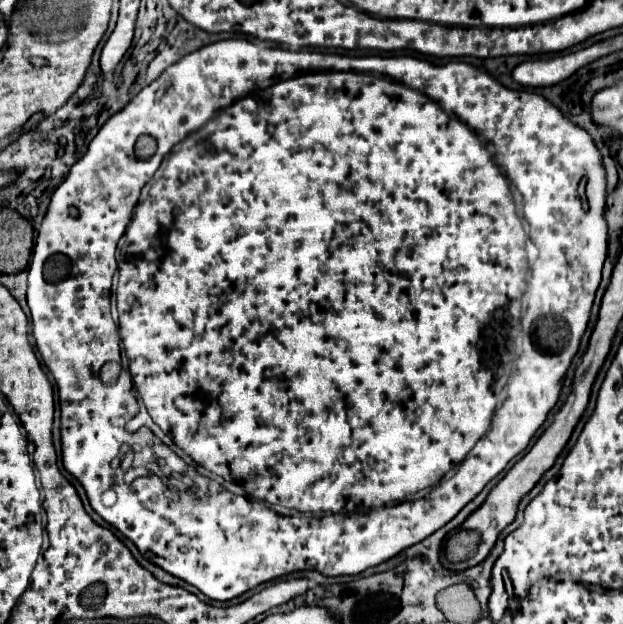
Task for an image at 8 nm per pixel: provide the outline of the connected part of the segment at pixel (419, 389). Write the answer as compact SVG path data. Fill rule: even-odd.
M250 36L250 37L249 37L249 39L244 39L244 38L240 38L240 39L228 39L228 40L220 40L220 42L214 42L214 44L208 44L208 46L204 46L204 48L200 48L200 50L196 50L196 52L192 52L192 56L190 56L190 54L188 54L188 56L184 56L184 58L182 58L182 60L180 60L180 62L176 62L176 64L172 64L172 66L168 66L168 68L166 68L166 70L164 70L164 72L162 72L162 76L160 76L160 78L158 78L158 80L154 80L154 82L152 82L152 84L150 84L150 86L146 86L146 88L144 88L144 90L142 90L142 92L140 92L140 94L138 94L138 96L134 96L134 98L132 98L132 100L130 100L130 102L128 102L128 104L126 104L126 106L124 106L124 108L122 108L122 110L120 110L120 112L116 112L116 114L114 114L114 116L112 116L112 118L110 118L110 120L108 120L108 122L106 122L106 124L104 124L104 126L102 126L102 128L100 128L100 132L98 132L98 134L96 134L96 138L94 138L94 140L92 140L92 142L90 142L90 146L88 146L88 150L86 150L86 154L84 154L84 156L82 156L82 158L80 158L80 160L78 160L78 162L76 162L76 164L74 164L74 166L72 166L72 168L70 168L70 174L68 174L68 176L66 176L66 180L64 180L64 182L62 182L62 184L60 184L60 186L58 186L58 188L56 188L56 192L54 192L54 194L52 194L52 200L50 200L50 206L48 206L48 212L46 212L46 216L44 216L44 222L42 222L42 226L40 226L40 230L38 230L38 238L36 238L36 246L34 246L34 254L32 254L32 264L30 264L30 268L28 268L28 270L30 270L30 276L36 276L36 284L34 284L34 304L28 304L28 306L30 306L30 312L32 312L32 332L34 332L34 338L36 338L36 348L38 348L38 352L40 352L40 356L42 356L42 360L44 360L44 364L46 364L46 366L48 366L48 370L50 370L50 372L52 372L52 376L54 376L54 380L56 380L56 386L58 386L58 394L60 394L60 410L62 410L62 464L63 464L63 466L64 466L64 468L66 468L66 470L68 470L68 472L70 472L70 474L74 474L74 476L76 476L76 478L78 478L78 480L80 480L80 484L82 484L82 486L84 486L84 490L86 490L86 494L88 494L88 500L90 500L90 506L92 506L92 508L94 508L94 510L96 510L96 512L98 512L98 514L100 514L100 516L102 516L102 518L104 518L104 520L106 520L106 522L108 522L108 524L110 524L110 526L114 526L114 528L116 528L116 530L120 530L120 532L122 532L122 534L124 534L124 536L126 536L126 538L130 538L130 540L132 540L132 542L134 542L134 544L136 544L136 548L138 548L138 550L140 550L140 554L142 554L142 556L144 556L144 558L148 558L148 560L150 560L150 562L154 562L154 564L156 564L156 566L160 566L160 568L164 568L164 570L166 570L166 572L170 572L170 574L172 574L172 576L176 576L176 578L182 578L182 580L184 580L184 582L188 582L188 584L192 584L192 586L194 586L194 588L198 588L198 590L200 590L200 592L202 592L202 594L204 594L204 596L208 596L208 598L210 598L210 600L220 600L220 602L226 602L226 600L232 600L232 598L236 598L236 596L240 596L240 594L244 594L244 592L246 592L246 590L252 590L252 588L256 588L256 586L258 586L258 584L262 584L262 582L268 582L268 580L274 580L274 578L280 578L280 576L284 576L284 574L290 574L290 572L298 572L298 570L320 570L320 572L322 572L322 574L326 574L326 576L342 576L342 574L360 574L360 572L364 572L364 570L366 570L366 568L370 568L370 566L378 566L378 564L382 564L382 562L386 562L386 560L390 560L390 558L392 558L392 556L396 556L396 554L398 554L398 552L402 552L402 550L406 550L406 548L408 548L408 546L412 546L412 544L416 544L416 542L420 542L420 540L424 540L424 538L428 538L428 536L430 536L430 534L434 534L434 532L436 532L436 530L438 530L438 528L442 528L442 526L444 526L444 524L448 524L448 522L450 522L450 520L452 520L452 518L454 518L454 516L456 516L456 514L458 514L458 512L460 512L460 510L462 510L462 508L464 508L464 506L466 506L466 502L470 502L470 500L472 500L472 498L474 498L474 496L476 496L476 494L480 494L480 492L482 492L482 488L484 488L484 486L486 486L486 484L488 484L488 482L490 482L490 480L492 480L492 478L494 478L494 476L498 476L498 474L500 474L500 472L502 472L502 470L504 470L504 468L506 468L506 464L508 464L508 462L510 462L510 460L512 460L512 458L514 458L514 456L516 456L516 454L520 454L520 452L522 452L522 450L524 450L524 448L526 448L526 446L528 446L528 444L530 444L530 440L532 440L532 436L534 436L534 434L536 434L536 430L538 430L538 428L540 428L540 426L542 426L542 424L544 424L544 420L546 420L546 414L548 414L548 412L550 412L550 408L552 408L552 406L554 406L554 404L556 404L556 402L558 402L558 396L560 396L560 388L562 388L562 378L564 378L564 374L566 374L566 370L568 370L568 366L570 366L570 362L572 362L572 358L574 358L574 354L576 354L576 352L578 352L578 346L580 346L580 336L582 336L582 334L584 334L584 330L586 330L586 326L588 326L588 318L590 318L590 308L592 308L592 302L594 302L594 294L596 294L596 290L598 290L598 284L600 284L600 272L602 272L602 264L604 264L604 260L606 260L606 220L604 220L604 200L606 200L606 178L604 178L604 168L602 168L602 158L600 158L600 152L598 152L598 148L596 148L596 146L594 146L594 142L592 142L592 138L590 138L590 134L588 134L588 132L584 132L584 130L582 130L582 128L578 128L578 126L576 126L576 124L572 124L572 122L570 122L570 120L566 120L566 118L564 118L564 116L562 116L562 118L560 118L560 110L558 110L558 108L552 108L552 104L550 104L550 102L548 102L548 100L544 100L544 98L542 98L542 96L538 96L538 94L530 94L530 92L516 92L516 90L508 90L508 88L504 88L504 86L502 86L502 84L500 84L500 82L496 82L496 80L494 80L494 78L492 78L492 76L488 76L488 74L486 74L486 72L484 72L484 70L480 70L480 68L474 68L474 66L470 66L470 64L464 64L464 62L446 62L446 64L444 64L444 66L436 66L436 64L430 64L430 62L426 62L426 60L418 60L418 58L412 58L412 56L392 56L392 58L382 58L382 56L364 56L364 58L352 58L352 56L336 56L336 54L327 54L327 53L326 53L326 54L325 54L325 53L320 53L320 52L290 52L290 51L292 51L292 50L290 50L290 49L288 49L288 48L286 48L286 47L283 47L283 46L281 46L281 45L280 45L280 44L277 44L277 43L274 43L274 44L275 44L275 45L278 45L278 46L280 46L280 47L282 47L282 48L284 48L284 49L287 49L287 50L282 50L282 48L268 48L268 46L258 46L258 44L254 44L254 42L257 42L257 41L261 41L261 40L259 40L259 39L256 39L256 38L254 38L254 36ZM368 70L378 70L378 72L380 72L380 74L382 74L382 76L388 76L388 78L378 78L378 76L374 76L374 74L366 74L366 72L368 72ZM144 134L148 134L148 136L152 136L152 138L156 138L156 142L158 142L158 150L156 150L156 154L154 154L154 156L152 156L152 158L150 158L150 160L144 160L144 162L138 162L138 160L136 160L136 156L134 156L134 144L136 144L136 140L138 140L138 138L140 138L140 136L144 136ZM170 150L172 150L172 154L170 154L170 158L168 158L168 164L166 164L166 168L164 168L164 174L162 174L162 184L156 184L156 186L152 186L152 190L150 190L150 192L148 192L148 198L146 198L146 200L144 200L144 202L138 202L138 198L140 198L140 190L142 190L142 188L144 188L144 184L146 184L146 182L148 182L148 180L150 180L150 178L152 178L152 176L154 176L154 172L156 172L156 170L158 170L158 166L160 166L160 162L162 162L162 158L164 158L164 156L166 156L166 154L168 154L168 152L170 152ZM582 178L586 178L586 204L582 204L582 200L580 200L580 196L578 196L578 184L580 184L580 180L582 180ZM125 231L126 231L126 244L124 244L124 248L122 248L122 261L121 261L121 262L120 262L120 263L119 263L119 265L118 265L118 264L116 264L116 244L118 244L118 240L120 240L120 236L122 236L122 234L124 234L124 233L125 233ZM116 270L118 270L118 276L120 276L120 278L118 278L118 316L120 316L120 334L119 334L119 332L118 332L118 331L119 331L119 330L118 330L118 325L117 325L117 324L116 324L116 323L115 323L115 321L114 321L114 320L113 320L113 318L112 318L112 314L110 314L110 286L112 286L112 276L114 276L114 274L115 274L115 272L116 272ZM522 292L523 292L523 295L524 295L524 293L525 293L525 292L526 292L526 298L528 298L528 308L526 308L526 311L525 311L525 312L524 312L524 313L523 313L523 314L522 314L522 316L521 316L521 318L520 318L520 298L522 298L522 297L523 297L523 295L522 295ZM518 320L519 320L519 322L520 322L520 326L521 326L521 330L522 330L522 332L523 332L523 337L524 337L524 341L523 341L523 343L524 343L524 344L522 344L522 355L521 355L521 356L519 356L519 357L520 357L520 358L519 358L519 357L517 357L517 358L514 358L514 352L512 352L512 350L514 350L514 346L512 346L512 344L514 344L514 336L516 336L516 330L518 330ZM120 336L122 336L122 342L124 342L124 350L126 350L126 356L128 356L128 360L130 360L130 368L128 368L128 370L130 370L130 374L132 374L132 382L134 382L134 386L136 386L136 390L140 390L140 396L142 396L142 402L144 402L144 406L146 406L146 408L148 408L148 414L150 414L150 416L152 416L152 420L154 420L154 422L156 422L156 424L158 424L158 426L160 426L160 428L162 428L162 432L164 432L164 434L168 434L168 436L170 436L170 438L172 438L172 440L174 440L174 444L178 444L178 446L180 446L180 448L182 448L182 450L184 450L184 452L186 452L186 454L190 454L190 458L192 458L192 460L194 460L194 462L196 462L196 464L200 464L200 466L206 466L206 470L210 470L210 472L214 472L214 474L218 474L218 476L222 476L222 478L224 478L224 480L236 480L236 484L240 484L240 486L242 486L242 488L244 488L244 490L246 490L246 494L250 494L250 496L252 496L252 498L258 498L258 500L262 500L262 502L258 502L258 500L252 500L252 498L248 498L248 496L236 496L236 494L232 494L232 492L229 492L229 491L227 491L227 490L220 490L220 491L219 491L219 492L218 492L218 493L217 493L217 494L214 494L214 492L212 492L212 494L210 494L210 492L200 492L200 494L198 494L198 496L182 496L182 498L180 498L180 500L176 500L176 502L174 502L174 500L168 500L168 498L166 498L166 496L160 496L160 492L156 492L156 488L162 488L162 490L164 490L164 484L160 484L160 480L156 480L156 476L148 476L148 478L138 478L138 480L136 480L136 484L126 484L126 482L124 482L124 480L122 480L122 476L124 476L124 472L122 472L122 468L120 468L120 462L122 462L122 458L124 458L124 456L126 456L126 450L128 450L128 448L132 448L132 446L134 446L134 444L136 444L136 442L138 442L138 440L136 440L136 434L130 434L130 432L128 432L128 430L126 430L126 428L124 428L124 426L126 426L126 422L128 422L128 420L130 420L130 418L132 418L132 416L134 416L134 414L136 414L136 412L138 412L138 402L136 402L136 392L134 392L134 388L114 388L114 386L106 386L106 384L102 384L102 380L100 380L100 376L98 376L98 374L100 374L100 368L102 368L102 366L104 366L104 364L106 364L106 362L120 362L120 361L121 361L121 338L120 338ZM218 398L224 398L224 400L226 400L226 402L228 402L228 404L226 404L226 408L220 408L220 410L218 410L218 412L216 412L216 402L218 402ZM456 464L458 464L458 468L456 468L456 472L454 472L454 474L452 474L452 476L450 476L450 478L448 478L448 480L442 480L442 478L444 478L444 474L446 474L446 472L450 472L450 470L452 470L452 468L454 468L454 466L456 466ZM140 480L144 480L144 484L148 484L148 482L150 482L150 486L152 486L152 488L148 488L148 492L144 492L144 484L140 484ZM424 488L430 488L430 492L428 492L428 494L426 494L426 496L424 496L424 498L420 498L420 500L412 500L412 498L414 498L414 496L416 496L416 494L418 494L418 492L420 492L420 490L424 490ZM266 502L268 502L268 504L280 504L280 506L286 506L286 508L290 508L290 510L298 510L298 512L302 512L302 514L294 514L294 516L284 516L284 514L278 514L278 512L274 512L274 510L270 510L270 508L268 508L268 504L266 504Z

